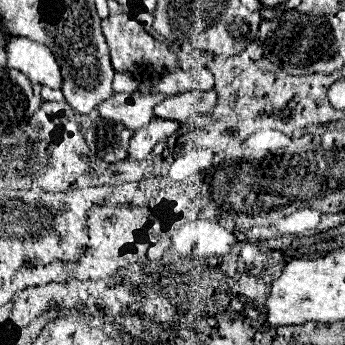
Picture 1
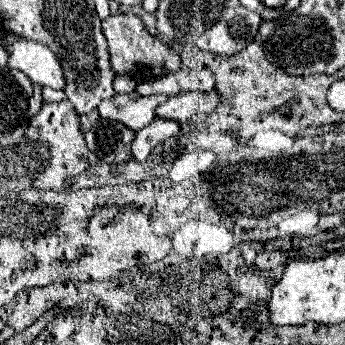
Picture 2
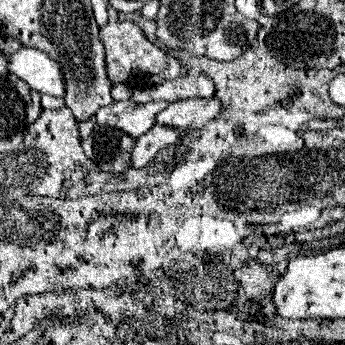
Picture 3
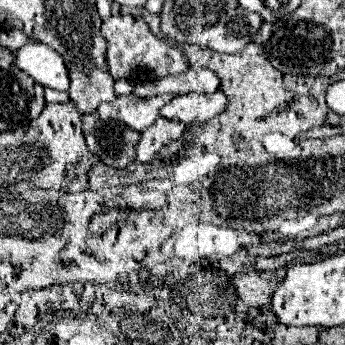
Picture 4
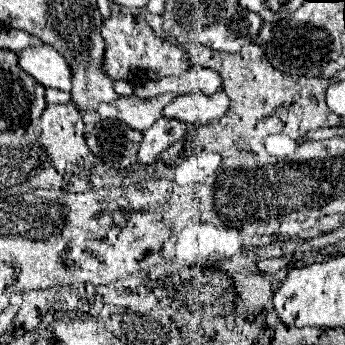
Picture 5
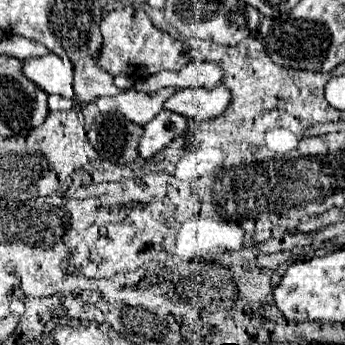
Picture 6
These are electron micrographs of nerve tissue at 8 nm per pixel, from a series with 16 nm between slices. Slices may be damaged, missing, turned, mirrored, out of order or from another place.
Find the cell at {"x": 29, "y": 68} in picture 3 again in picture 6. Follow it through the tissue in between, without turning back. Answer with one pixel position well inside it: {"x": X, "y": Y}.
{"x": 52, "y": 74}

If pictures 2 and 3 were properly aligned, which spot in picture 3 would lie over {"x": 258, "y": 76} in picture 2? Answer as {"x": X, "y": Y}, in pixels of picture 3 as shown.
{"x": 260, "y": 69}

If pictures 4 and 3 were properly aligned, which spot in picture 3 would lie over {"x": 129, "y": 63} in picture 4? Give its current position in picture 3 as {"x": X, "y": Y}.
{"x": 127, "y": 70}

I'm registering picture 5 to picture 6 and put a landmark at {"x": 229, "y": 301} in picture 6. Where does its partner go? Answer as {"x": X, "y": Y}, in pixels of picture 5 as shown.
{"x": 230, "y": 307}

